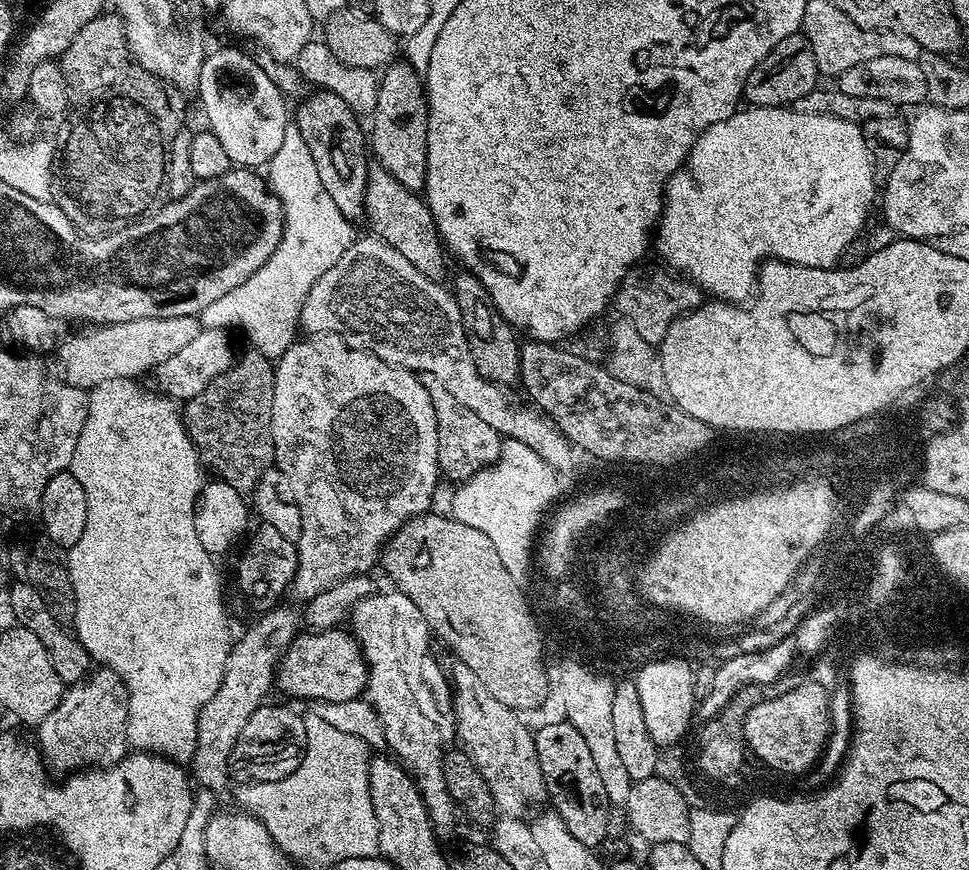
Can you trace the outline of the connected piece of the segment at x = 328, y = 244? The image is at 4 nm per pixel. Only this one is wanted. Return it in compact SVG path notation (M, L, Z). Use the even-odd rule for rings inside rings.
M294 126L286 130L278 154L268 161L266 179L284 211L282 238L261 268L254 270L242 286L234 286L230 294L222 294L222 298L210 302L199 319L204 328L228 330L231 324L241 324L249 338L256 340L255 347L259 351L269 358L278 358L294 342L293 337L284 335L297 330L304 297L351 246L354 224L344 217L344 211L326 192L326 186L318 176L318 166L314 166L314 158L310 158L310 149Z

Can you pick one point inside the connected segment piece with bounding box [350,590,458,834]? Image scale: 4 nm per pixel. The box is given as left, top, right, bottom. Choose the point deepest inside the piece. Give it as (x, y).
(393, 636)

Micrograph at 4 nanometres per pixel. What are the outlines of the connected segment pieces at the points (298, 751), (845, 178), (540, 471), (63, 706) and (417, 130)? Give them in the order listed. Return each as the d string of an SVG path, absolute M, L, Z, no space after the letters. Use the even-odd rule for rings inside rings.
M265 702L258 710L254 710L254 714L250 714L250 718L246 718L246 726L242 726L242 734L238 734L238 742L234 742L228 767L231 779L237 780L237 785L243 786L258 782L274 782L278 778L286 778L290 774L294 774L294 770L299 766L301 758L304 757L305 746L304 716L301 713L296 713L292 708L287 708L284 704Z
M755 106L737 110L733 116L718 122L706 129L692 148L686 166L668 180L664 211L660 218L658 231L654 236L654 248L660 251L669 269L675 270L681 277L687 278L704 294L720 302L744 302L753 295L758 284L758 273L761 264L766 260L785 260L791 264L814 266L815 268L831 268L836 260L852 244L852 239L864 228L864 219L872 208L872 199L877 199L876 172L877 165L872 159L872 149L859 123L844 121L840 117L830 115L809 115L804 110L792 112L791 107L758 108Z
M505 439L500 445L496 463L483 468L457 487L460 489L452 496L450 514L458 522L466 522L466 526L482 530L482 534L494 542L509 570L518 578L524 578L528 567L531 569L534 564L536 527L544 511L557 503L560 484L556 476L557 469L550 467L535 450L526 446L526 442Z
M102 666L97 670L65 689L58 706L37 725L36 744L41 759L51 771L74 772L85 768L105 768L117 764L128 754L125 738L128 692L112 668Z
M392 62L383 69L379 77L379 90L377 108L370 119L370 150L378 161L381 168L384 168L390 175L396 176L398 182L411 192L419 193L424 187L426 170L426 134L428 133L428 94L425 81L421 73L416 71L408 62Z

